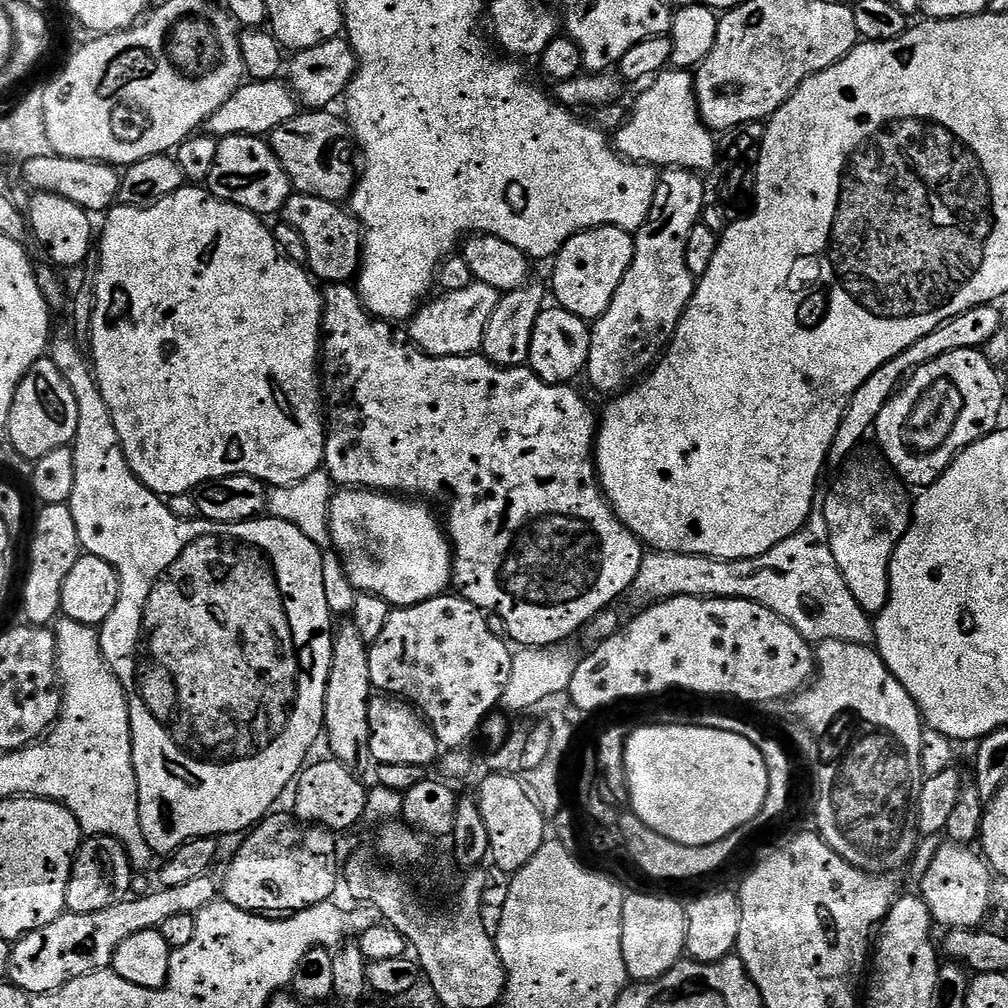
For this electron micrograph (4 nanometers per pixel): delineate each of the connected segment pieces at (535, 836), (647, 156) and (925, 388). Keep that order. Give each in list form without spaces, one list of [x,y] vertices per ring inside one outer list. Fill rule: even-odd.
[[[519,775],[488,776],[480,784],[478,803],[482,810],[482,822],[486,822],[486,834],[490,834],[488,851],[491,863],[496,863],[507,874],[519,872],[546,843],[546,821],[542,810],[533,800],[532,793]]]
[[[665,70],[659,73],[647,85],[649,88],[637,98],[636,105],[631,105],[628,119],[620,129],[614,132],[614,147],[625,160],[638,164],[655,166],[660,170],[679,167],[704,173],[718,164],[718,142],[712,130],[705,127],[700,119],[693,73],[672,71]]]
[[[974,348],[954,350],[917,368],[907,377],[906,383],[896,395],[890,397],[886,406],[882,406],[882,414],[878,414],[874,425],[874,437],[876,436],[885,458],[888,459],[887,467],[905,485],[933,484],[950,467],[959,452],[997,431],[1001,423],[1000,411],[1004,408],[1004,384],[1000,381],[996,368],[997,365],[983,351]]]

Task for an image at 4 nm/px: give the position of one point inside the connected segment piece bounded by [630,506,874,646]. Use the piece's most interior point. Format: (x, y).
(799, 580)

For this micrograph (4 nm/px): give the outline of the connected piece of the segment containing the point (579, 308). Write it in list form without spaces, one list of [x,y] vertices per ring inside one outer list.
[[[591,228],[590,230],[586,230],[585,232],[580,232],[574,238],[570,238],[567,240],[563,246],[560,247],[559,252],[556,253],[554,257],[554,263],[551,265],[552,268],[552,288],[550,284],[550,292],[556,295],[555,303],[559,305],[559,307],[565,308],[570,314],[574,314],[575,316],[581,316],[584,320],[589,322],[595,322],[599,320],[602,313],[608,309],[610,306],[610,302],[614,298],[614,294],[618,290],[618,286],[622,282],[622,278],[626,274],[626,270],[632,264],[632,255],[636,252],[636,246],[634,243],[633,233],[624,232],[621,228]]]

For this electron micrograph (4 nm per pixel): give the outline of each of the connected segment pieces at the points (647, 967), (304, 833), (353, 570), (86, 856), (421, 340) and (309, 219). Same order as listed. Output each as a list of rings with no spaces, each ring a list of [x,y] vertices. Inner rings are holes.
[[[648,892],[625,895],[622,906],[622,958],[629,977],[636,982],[657,980],[685,955],[688,914],[685,905],[668,896],[651,896]]]
[[[277,811],[269,814],[243,837],[244,845],[228,864],[222,876],[222,898],[247,912],[257,914],[291,914],[332,900],[336,883],[342,880],[342,856],[336,853],[337,833],[321,824],[306,824],[295,815]]]
[[[340,490],[333,495],[332,508],[328,511],[332,548],[340,551],[345,564],[342,570],[357,593],[369,592],[396,608],[409,608],[449,591],[454,580],[454,553],[441,521],[440,524],[436,521],[431,510],[427,503],[371,490]]]
[[[90,836],[81,843],[72,863],[70,882],[66,886],[65,909],[74,914],[98,914],[110,906],[129,899],[134,869],[128,851],[113,836]]]
[[[474,282],[466,290],[444,292],[437,300],[429,299],[416,309],[416,315],[410,321],[412,342],[429,356],[471,356],[479,353],[484,347],[486,326],[500,305],[500,298],[501,293],[490,286]]]
[[[296,192],[284,203],[282,220],[302,234],[302,242],[306,242],[308,251],[306,268],[317,281],[325,285],[346,284],[359,273],[364,255],[364,232],[347,207],[335,200]]]

